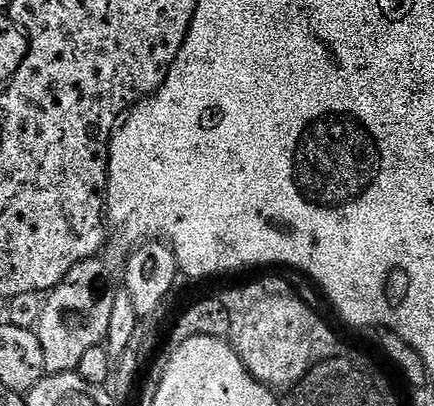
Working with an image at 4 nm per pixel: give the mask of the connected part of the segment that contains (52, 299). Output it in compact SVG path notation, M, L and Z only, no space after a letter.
M95 257L74 264L64 279L47 291L45 298L48 299L36 318L34 329L38 344L42 346L44 369L49 374L76 372L83 354L105 341L116 290L107 268L100 261Z

